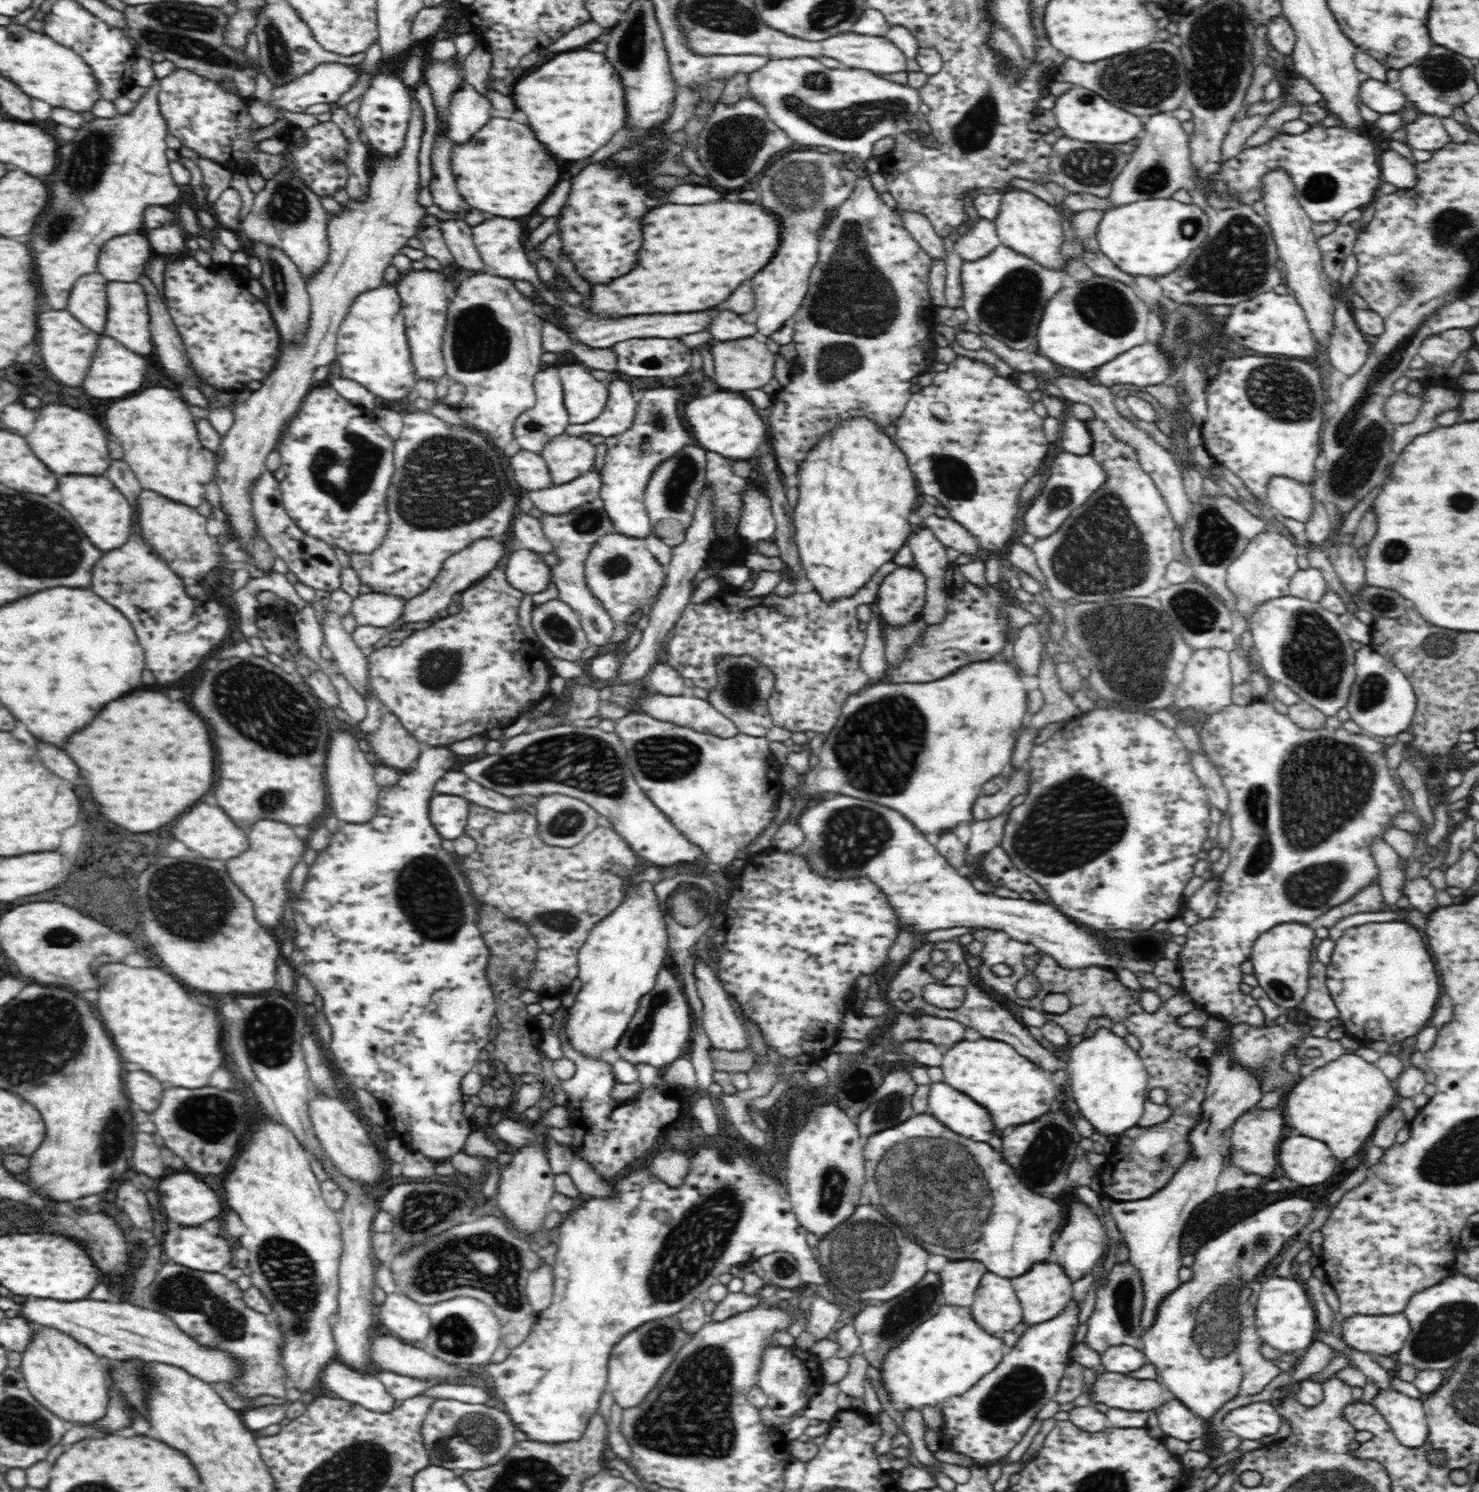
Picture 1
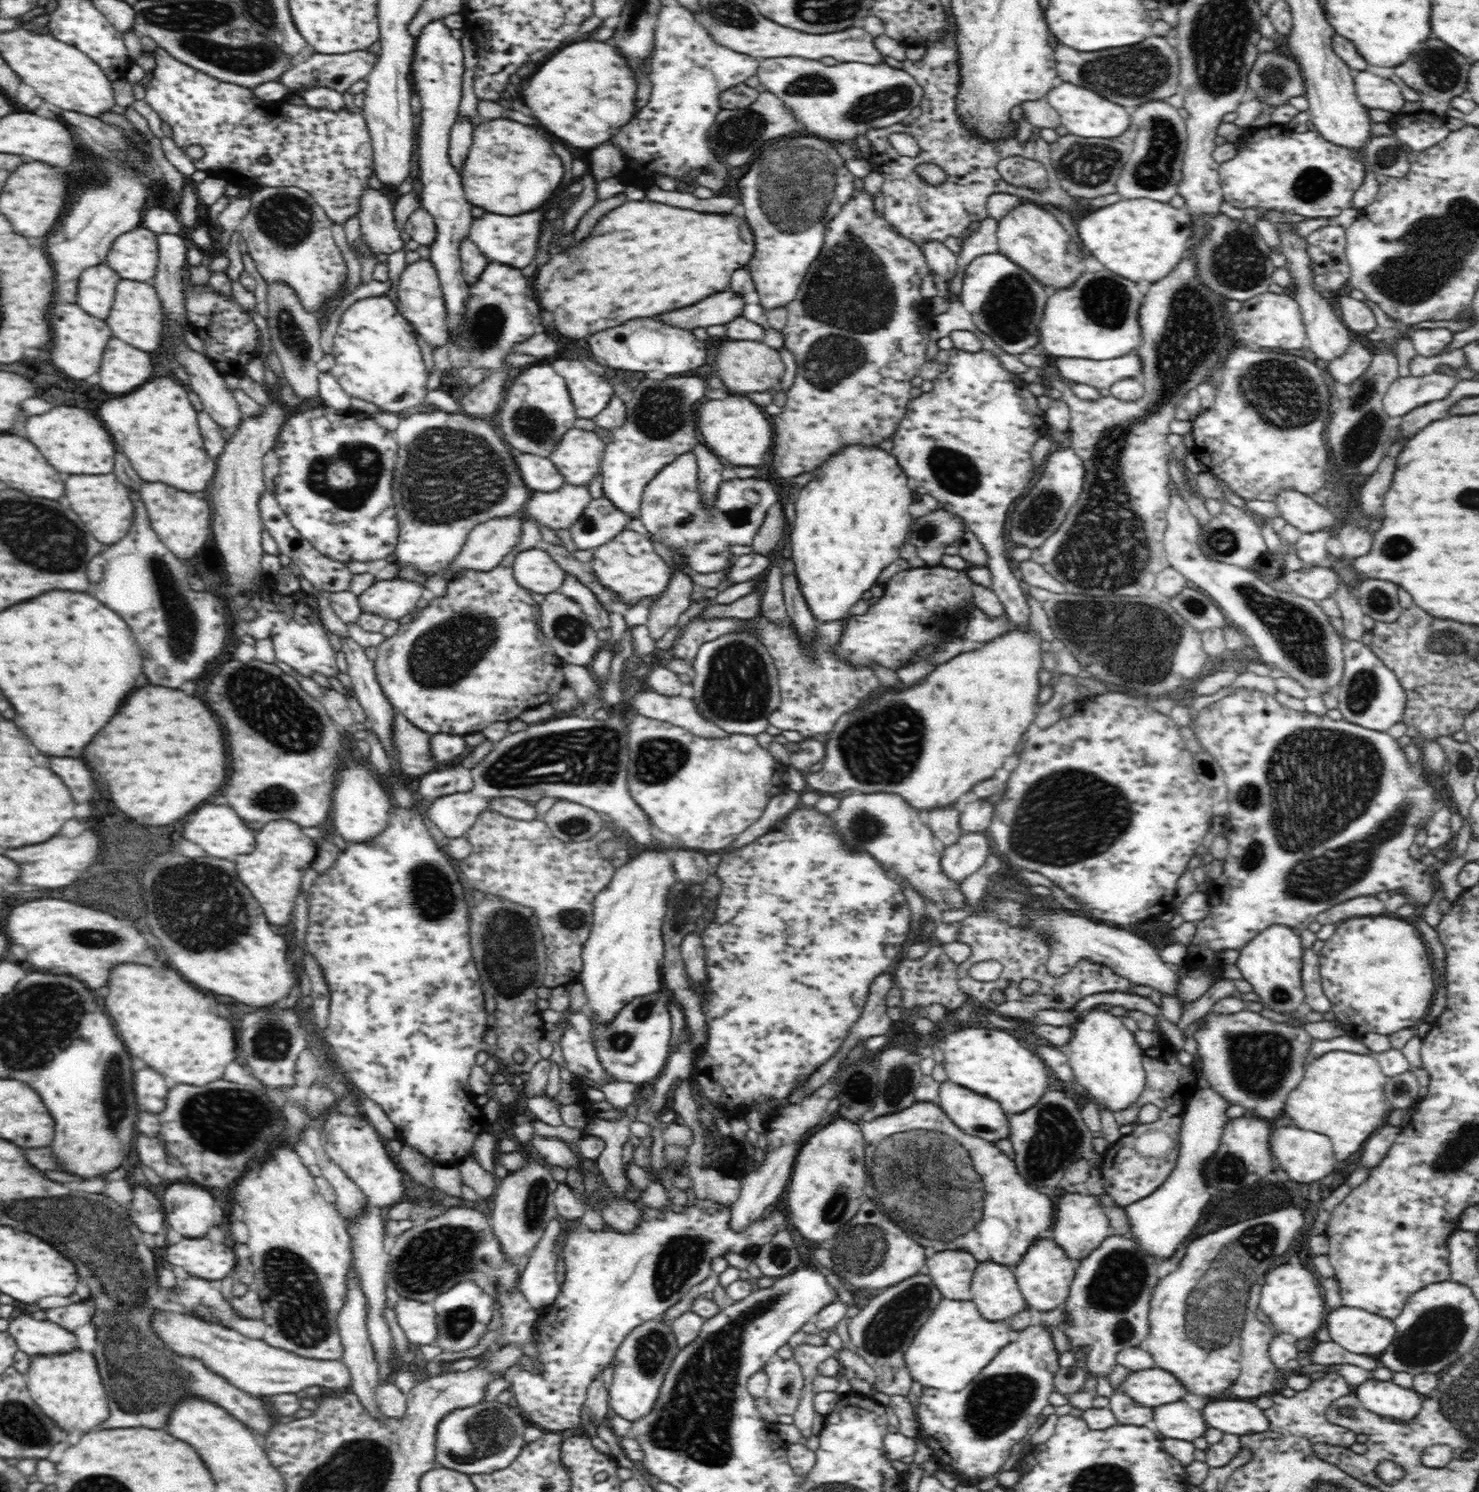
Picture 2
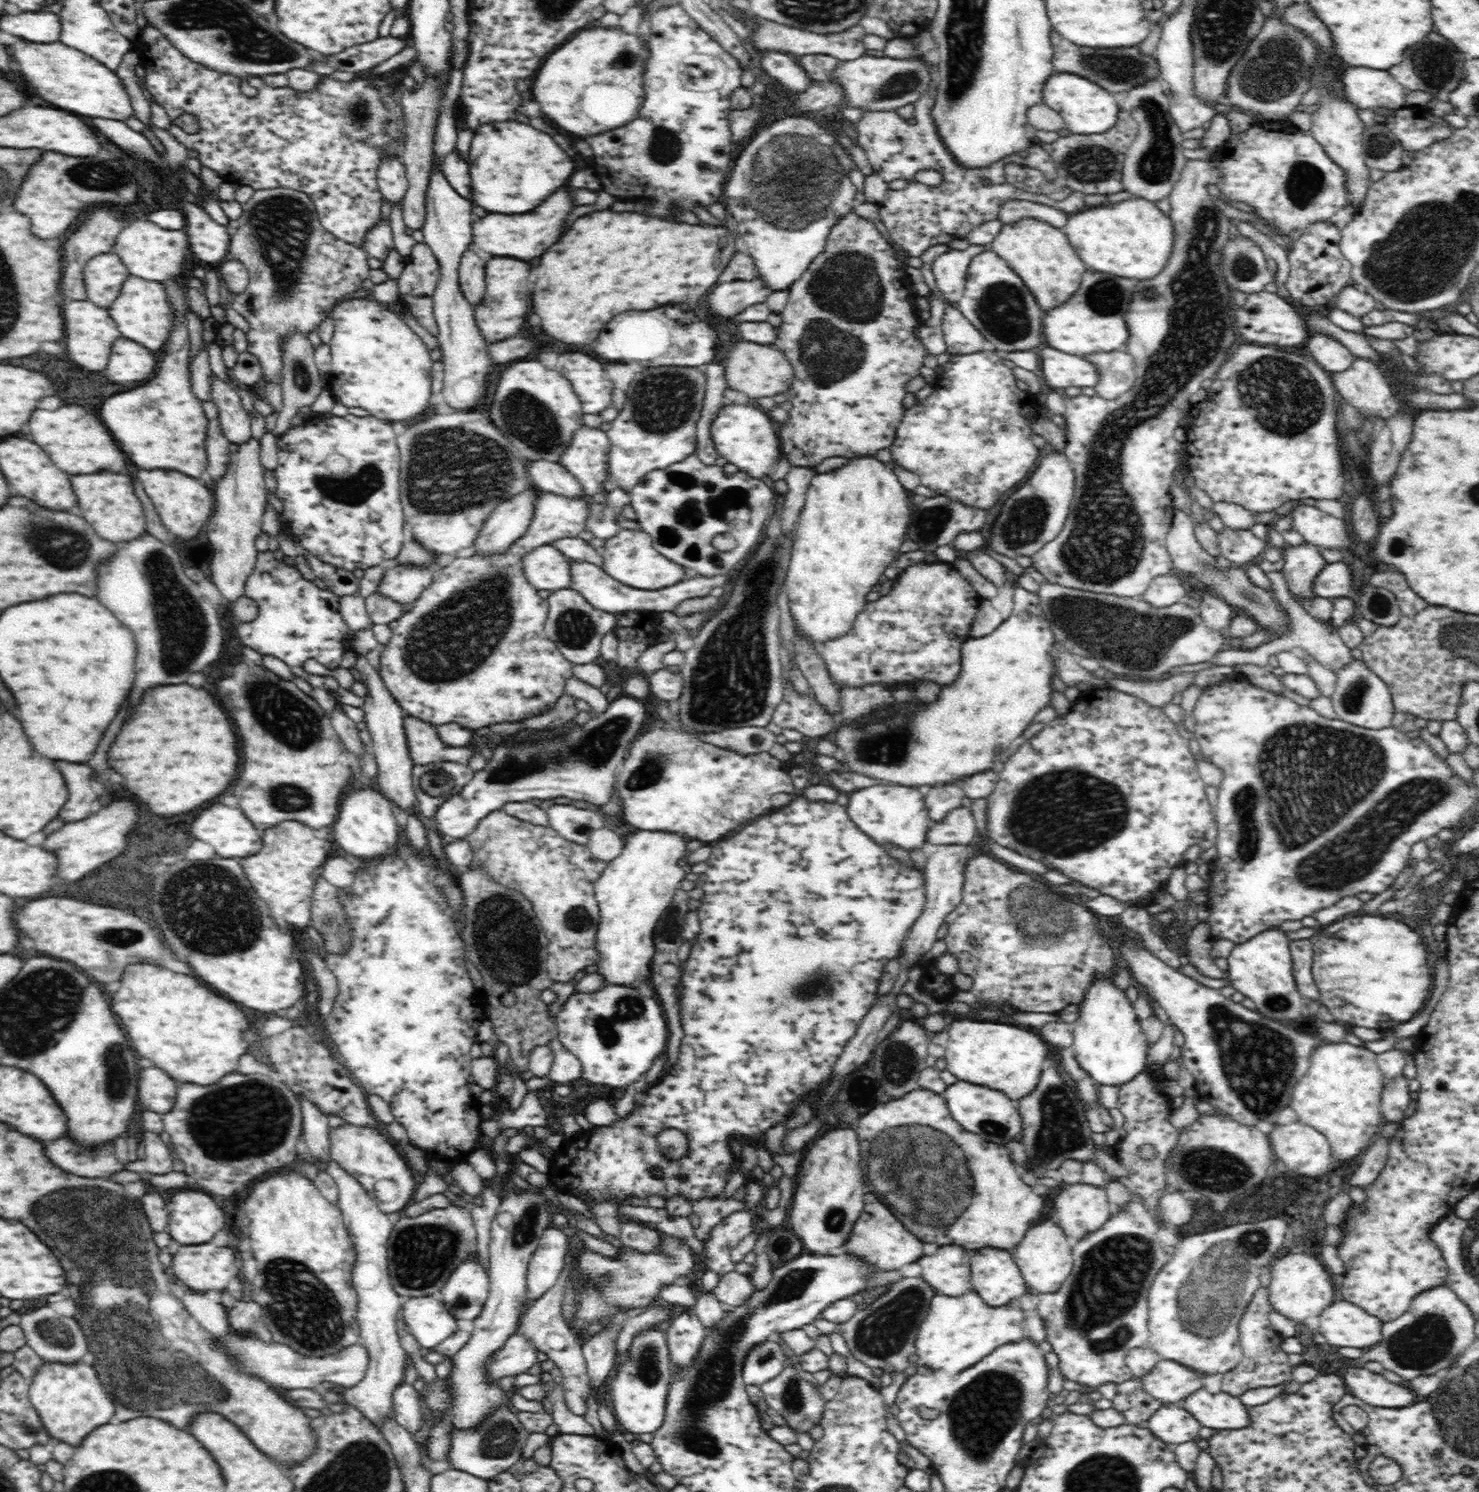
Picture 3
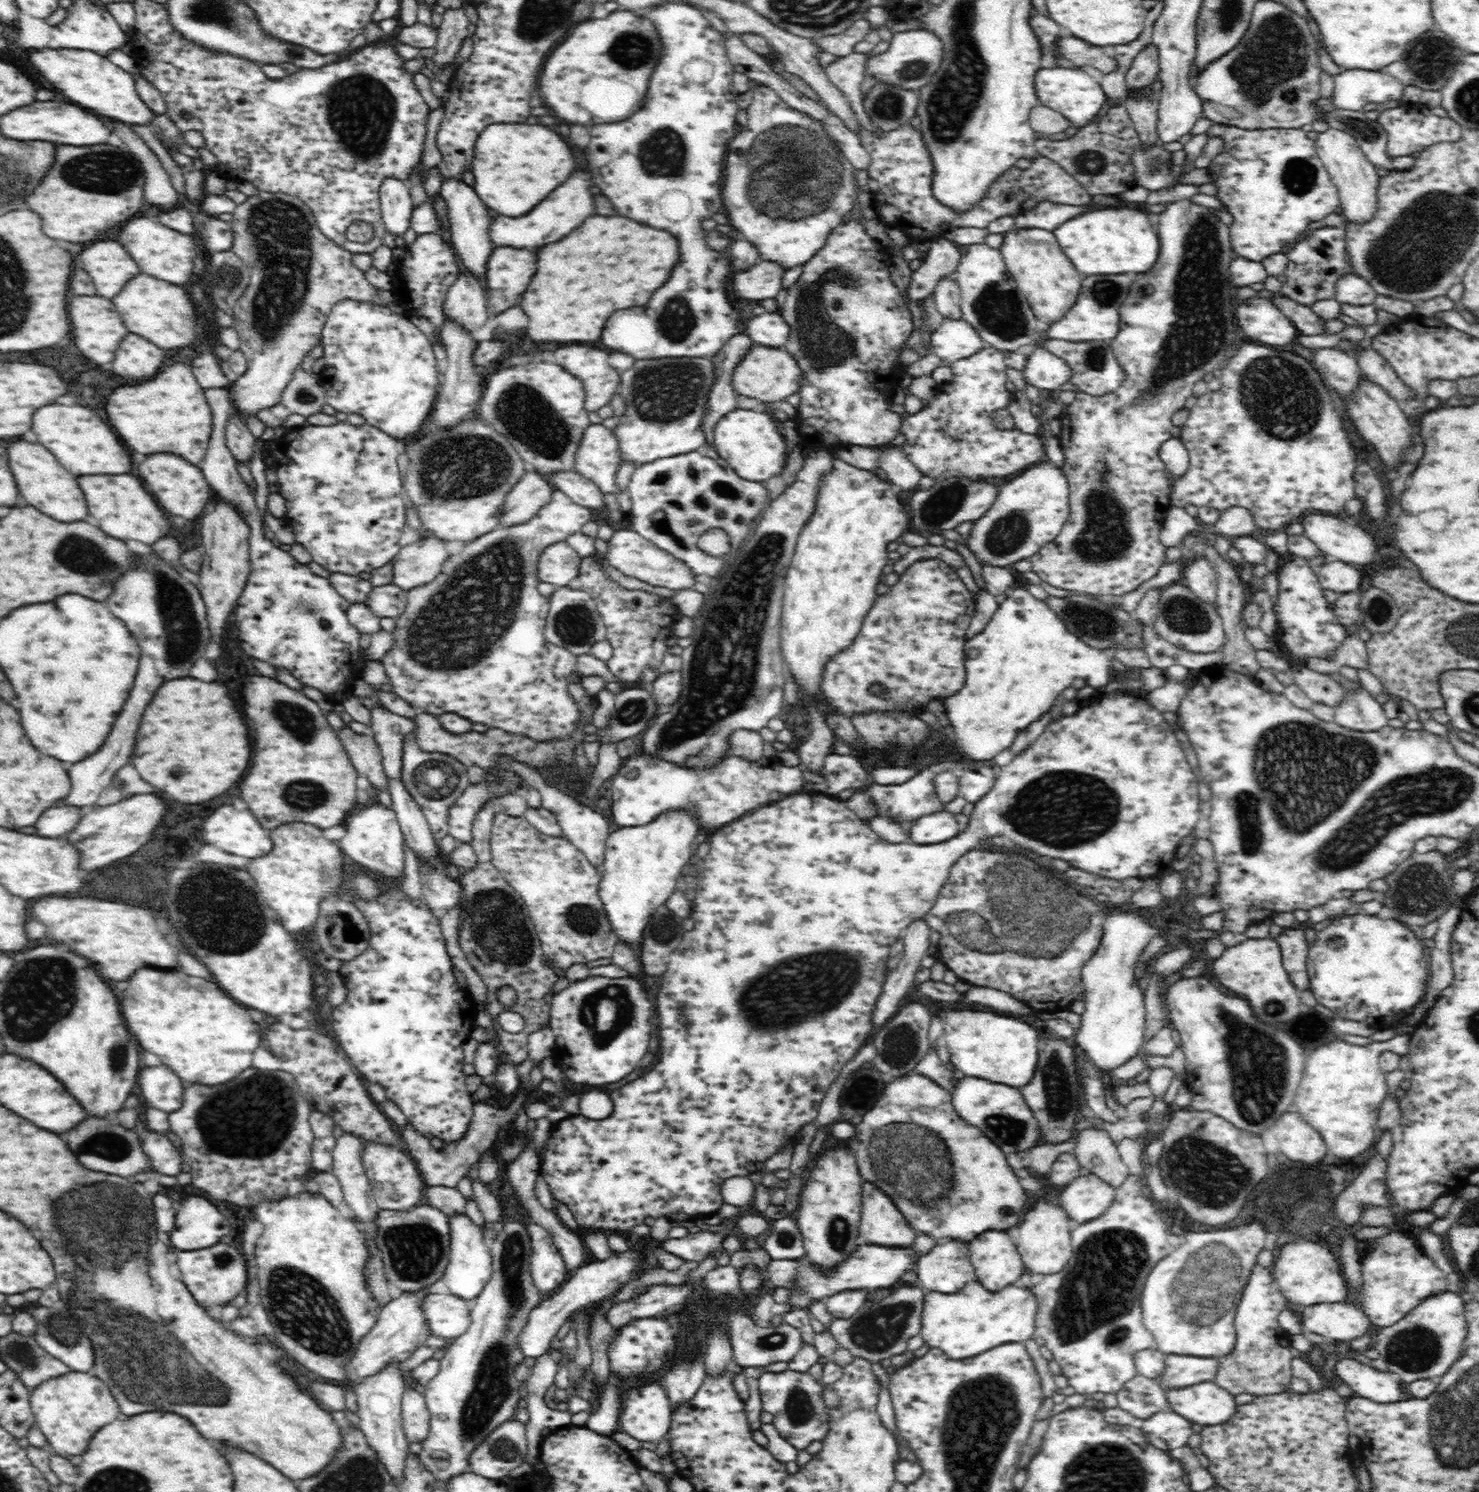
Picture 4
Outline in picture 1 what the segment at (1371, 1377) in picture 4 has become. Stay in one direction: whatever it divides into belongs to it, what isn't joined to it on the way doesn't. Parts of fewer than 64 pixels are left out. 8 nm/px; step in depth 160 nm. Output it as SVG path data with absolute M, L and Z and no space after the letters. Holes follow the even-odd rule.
M1379 1390L1370 1402L1384 1415L1402 1446L1418 1449L1428 1438L1428 1421L1422 1398L1416 1399L1400 1391Z

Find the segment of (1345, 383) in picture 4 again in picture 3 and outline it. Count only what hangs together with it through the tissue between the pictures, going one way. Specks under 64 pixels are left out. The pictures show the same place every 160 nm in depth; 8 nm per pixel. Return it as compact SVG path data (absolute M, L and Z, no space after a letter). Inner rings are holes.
M1312 332L1307 339L1306 350L1330 373L1343 371L1355 359L1352 351L1334 336L1328 336L1324 332Z

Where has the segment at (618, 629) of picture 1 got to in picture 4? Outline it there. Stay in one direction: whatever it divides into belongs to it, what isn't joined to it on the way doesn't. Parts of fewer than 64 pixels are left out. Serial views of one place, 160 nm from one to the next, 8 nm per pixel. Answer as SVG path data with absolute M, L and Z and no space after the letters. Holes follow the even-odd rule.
M621 529L615 531L612 538L606 543L604 558L622 574L652 586L670 588L670 590L675 591L693 588L694 576L692 576L692 570L687 564L678 560L673 554L656 548L654 544L646 541L634 530Z

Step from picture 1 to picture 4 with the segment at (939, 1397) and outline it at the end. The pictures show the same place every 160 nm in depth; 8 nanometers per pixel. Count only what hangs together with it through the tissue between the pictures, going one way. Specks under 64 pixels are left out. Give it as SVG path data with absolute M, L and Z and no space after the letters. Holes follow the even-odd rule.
M977 1281L966 1284L957 1294L944 1295L940 1292L926 1292L923 1314L921 1318L921 1333L923 1343L932 1351L944 1353L950 1361L972 1359L975 1355L983 1354L1001 1344L1012 1342L1024 1343L1034 1336L1036 1299L1028 1289L1012 1286L1004 1291L988 1293Z

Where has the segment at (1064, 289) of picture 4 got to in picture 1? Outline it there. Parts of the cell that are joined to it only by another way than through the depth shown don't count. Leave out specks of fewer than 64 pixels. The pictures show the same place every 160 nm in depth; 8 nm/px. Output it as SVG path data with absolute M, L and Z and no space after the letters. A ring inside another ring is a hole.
M1008 188L1001 194L1001 203L993 220L1002 245L1032 257L1045 268L1062 268L1060 245L1064 238L1068 216L1060 213L1057 205L1052 205L1034 193L1022 189Z

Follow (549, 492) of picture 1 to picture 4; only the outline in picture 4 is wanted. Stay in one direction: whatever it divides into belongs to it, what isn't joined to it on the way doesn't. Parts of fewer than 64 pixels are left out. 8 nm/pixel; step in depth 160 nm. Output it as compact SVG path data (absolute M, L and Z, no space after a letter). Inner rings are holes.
M554 490L548 504L540 508L536 516L533 516L528 522L524 522L520 526L512 526L512 528L497 527L488 535L470 542L470 544L464 547L462 552L454 556L449 556L444 561L440 574L432 582L408 591L404 614L396 619L395 628L391 632L394 646L380 660L384 665L388 681L392 683L392 691L398 694L406 704L410 704L412 708L420 708L420 710L424 710L426 714L432 714L432 716L458 714L458 716L462 716L462 718L466 718L468 722L474 722L474 724L486 724L490 728L501 728L511 734L522 734L540 741L570 736L574 732L576 724L580 722L576 703L567 691L567 686L571 683L570 678L572 678L572 674L577 670L577 657L570 651L549 643L543 635L549 611L549 597L540 594L537 589L537 584L539 583L537 579L537 560L539 554L549 544L566 541L568 536L581 532L582 526L586 522L590 522L590 520L592 520L591 508L574 504L563 492Z

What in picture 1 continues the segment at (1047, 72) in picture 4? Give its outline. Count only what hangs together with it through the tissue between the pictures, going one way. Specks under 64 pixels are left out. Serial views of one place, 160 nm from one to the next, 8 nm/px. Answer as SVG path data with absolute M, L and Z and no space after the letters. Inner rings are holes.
M1074 86L1058 96L1052 109L1058 128L1065 137L1084 143L1096 144L1126 144L1139 138L1144 132L1144 119L1126 112L1111 102L1108 102L1097 92L1084 87Z

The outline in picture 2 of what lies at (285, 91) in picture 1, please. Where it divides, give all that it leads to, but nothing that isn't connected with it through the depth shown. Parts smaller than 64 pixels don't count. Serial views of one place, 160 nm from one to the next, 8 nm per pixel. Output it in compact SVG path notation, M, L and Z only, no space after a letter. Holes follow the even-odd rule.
M357 51L346 55L326 55L316 53L310 56L305 62L300 62L296 66L284 71L278 82L288 88L289 95L300 95L304 90L310 88L330 88L342 94L348 92L352 84L362 80L373 69L377 55L372 52Z

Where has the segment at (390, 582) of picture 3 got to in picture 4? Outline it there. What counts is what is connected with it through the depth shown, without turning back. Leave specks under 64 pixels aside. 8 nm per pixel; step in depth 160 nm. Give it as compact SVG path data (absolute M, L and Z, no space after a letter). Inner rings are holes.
M423 534L419 541L401 547L400 552L398 552L392 561L391 584L407 593L412 588L420 588L420 586L432 582L440 574L444 561L449 558L445 544L446 542L436 539L436 537Z

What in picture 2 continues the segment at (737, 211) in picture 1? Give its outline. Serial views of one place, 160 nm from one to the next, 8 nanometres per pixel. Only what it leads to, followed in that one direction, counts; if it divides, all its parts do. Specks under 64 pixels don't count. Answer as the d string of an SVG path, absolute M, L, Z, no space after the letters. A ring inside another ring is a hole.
M644 200L644 202L628 202L620 208L616 208L614 212L608 214L608 220L604 220L604 224L600 224L600 232L596 232L596 236L592 236L592 240L588 240L588 244L580 244L576 248L572 248L568 254L558 254L554 256L536 276L536 290L540 294L540 304L548 310L556 312L556 328L568 336L568 338L582 338L588 332L600 332L606 328L614 328L620 326L626 320L632 318L646 318L646 316L654 316L654 314L662 314L668 310L676 310L676 308L684 308L684 306L692 306L712 294L724 292L728 290L730 278L736 270L746 268L748 262L752 260L756 252L756 236L754 230L750 228L748 220L744 216L734 216L734 214L710 214L710 212L696 212L690 208L674 208L674 206L666 206L660 202L652 202L652 200Z

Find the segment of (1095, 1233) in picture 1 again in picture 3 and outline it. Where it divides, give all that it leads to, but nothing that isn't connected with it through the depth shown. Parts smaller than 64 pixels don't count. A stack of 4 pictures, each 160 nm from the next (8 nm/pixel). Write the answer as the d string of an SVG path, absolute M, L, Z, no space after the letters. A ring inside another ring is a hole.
M1089 1184L1066 1185L1061 1194L1054 1198L1052 1206L1052 1221L1060 1227L1064 1237L1073 1244L1084 1241L1085 1237L1102 1229L1112 1218L1113 1209L1107 1199L1104 1188L1096 1188Z

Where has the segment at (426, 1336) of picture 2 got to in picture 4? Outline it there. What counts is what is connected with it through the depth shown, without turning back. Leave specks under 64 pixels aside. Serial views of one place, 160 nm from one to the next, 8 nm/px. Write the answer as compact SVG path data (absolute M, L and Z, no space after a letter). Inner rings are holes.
M427 1294L420 1302L421 1314L429 1334L458 1338L469 1324L469 1303L454 1295Z

